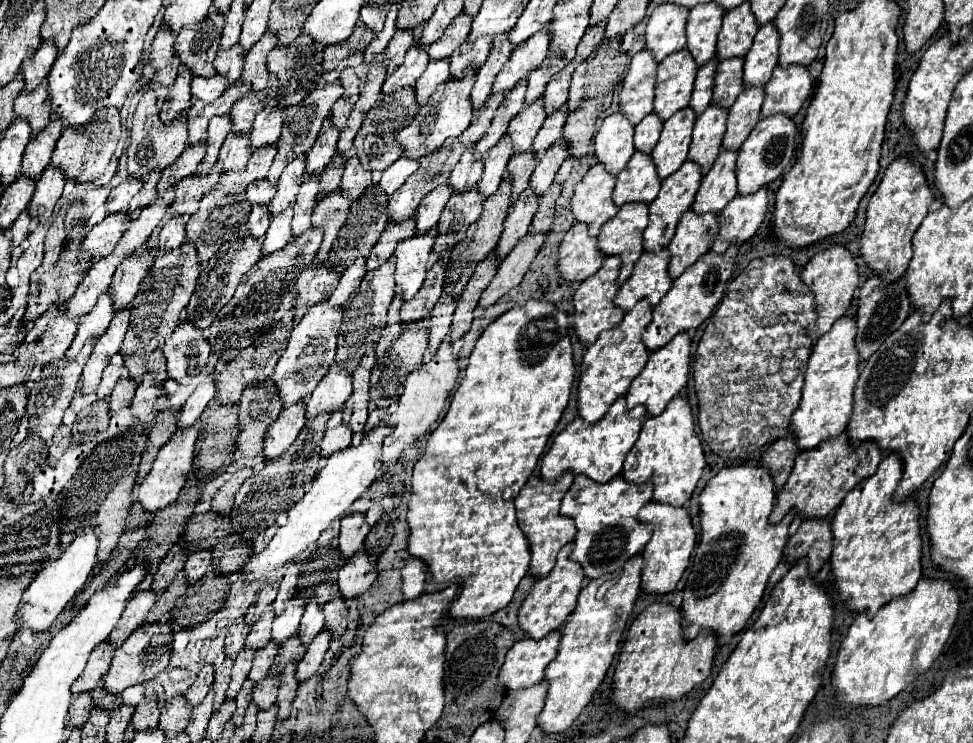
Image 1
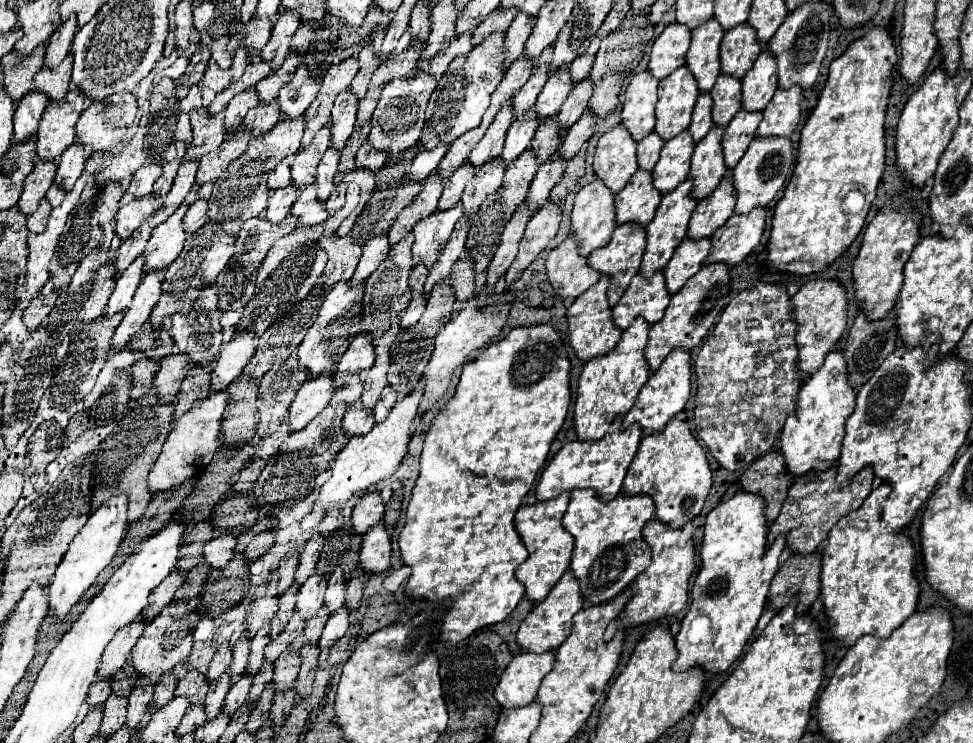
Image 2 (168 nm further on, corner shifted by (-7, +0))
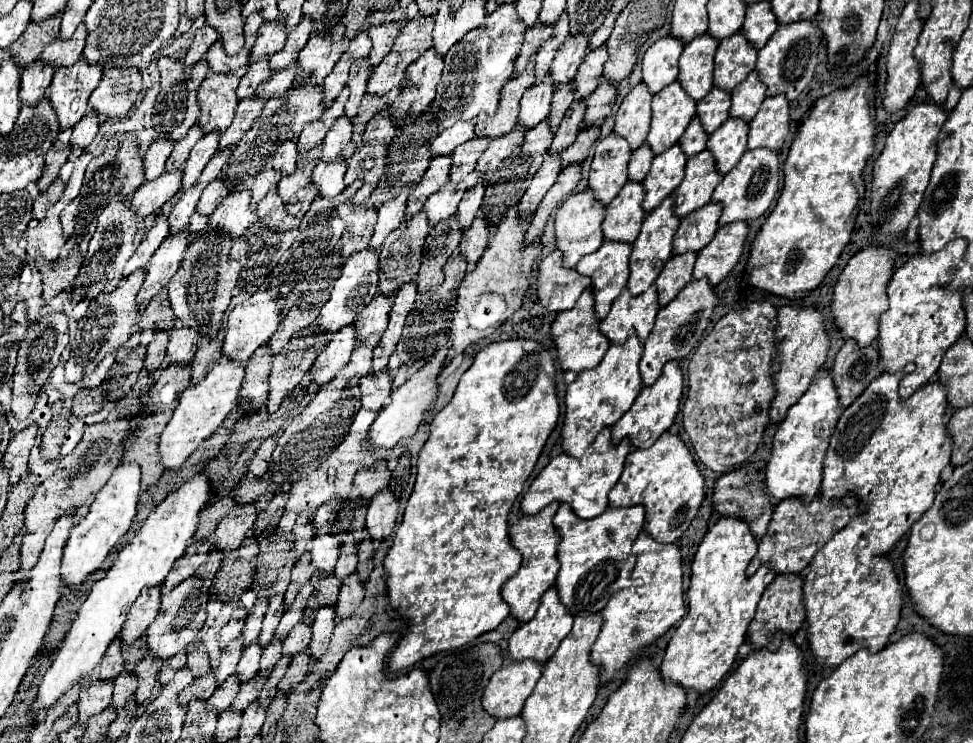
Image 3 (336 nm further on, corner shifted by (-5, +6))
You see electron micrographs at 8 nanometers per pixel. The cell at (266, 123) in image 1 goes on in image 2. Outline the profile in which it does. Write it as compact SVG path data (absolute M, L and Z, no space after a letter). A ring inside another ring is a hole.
M304 64L298 66L294 78L280 88L278 94L278 106L282 112L282 118L300 118L304 114L304 110L312 104L312 100L316 98L318 92L318 84L314 78L310 78L308 68L304 68Z

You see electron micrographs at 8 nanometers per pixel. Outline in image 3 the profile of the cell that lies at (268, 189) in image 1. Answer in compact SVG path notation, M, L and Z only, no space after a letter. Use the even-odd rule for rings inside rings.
M286 140L274 156L274 168L280 170L282 174L292 174L296 170L296 162L298 162L298 146L294 140Z

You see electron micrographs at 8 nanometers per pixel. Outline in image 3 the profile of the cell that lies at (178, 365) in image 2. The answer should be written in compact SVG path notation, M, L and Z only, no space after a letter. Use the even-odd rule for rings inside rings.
M174 328L170 332L170 342L166 354L172 358L172 364L190 364L198 348L200 334L194 328Z

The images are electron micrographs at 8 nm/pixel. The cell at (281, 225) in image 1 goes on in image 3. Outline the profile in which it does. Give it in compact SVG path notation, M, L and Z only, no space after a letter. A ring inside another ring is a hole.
M336 156L332 162L318 162L314 168L314 178L312 184L320 188L320 196L324 198L334 198L338 196L346 184L344 184L344 174L346 174L348 162L342 156Z

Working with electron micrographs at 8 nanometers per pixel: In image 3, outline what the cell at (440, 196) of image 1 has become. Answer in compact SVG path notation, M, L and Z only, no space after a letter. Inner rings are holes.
M472 138L470 142L458 146L452 152L452 172L450 172L450 180L452 182L460 182L464 180L470 172L474 172L476 162L480 158L480 154L486 150L488 146L488 138Z

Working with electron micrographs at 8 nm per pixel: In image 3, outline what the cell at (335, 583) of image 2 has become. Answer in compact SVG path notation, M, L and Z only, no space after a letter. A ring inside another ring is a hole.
M348 542L340 548L340 558L336 562L336 578L342 580L346 576L350 576L354 570L356 570L356 564L358 564L358 550L356 550L356 542Z

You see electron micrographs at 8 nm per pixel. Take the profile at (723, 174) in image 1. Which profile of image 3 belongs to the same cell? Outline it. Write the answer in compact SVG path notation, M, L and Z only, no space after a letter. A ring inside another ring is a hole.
M702 206L694 214L682 218L678 232L674 234L674 254L700 252L718 230L718 206Z

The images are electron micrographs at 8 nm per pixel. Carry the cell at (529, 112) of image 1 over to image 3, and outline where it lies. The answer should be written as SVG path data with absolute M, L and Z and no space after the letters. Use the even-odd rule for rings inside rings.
M578 34L578 36L570 36L560 46L560 50L556 52L556 58L554 58L552 66L550 66L550 76L554 78L556 86L566 84L566 82L570 82L570 78L574 78L582 58L586 56L588 42L590 42L588 36Z

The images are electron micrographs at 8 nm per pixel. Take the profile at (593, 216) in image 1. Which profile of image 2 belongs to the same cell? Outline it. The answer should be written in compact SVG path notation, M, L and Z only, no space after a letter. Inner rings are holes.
M596 178L574 198L572 232L580 242L580 254L588 256L592 250L608 244L616 226L614 194L600 178Z

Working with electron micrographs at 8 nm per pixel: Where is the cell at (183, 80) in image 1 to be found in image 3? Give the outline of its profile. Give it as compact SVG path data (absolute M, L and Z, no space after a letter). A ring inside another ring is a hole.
M204 24L200 30L196 30L194 42L192 42L192 46L190 46L188 54L186 54L184 64L190 68L194 62L202 60L204 54L206 54L206 50L208 50L216 40L218 40L218 32L216 32L214 28L210 28L208 24Z

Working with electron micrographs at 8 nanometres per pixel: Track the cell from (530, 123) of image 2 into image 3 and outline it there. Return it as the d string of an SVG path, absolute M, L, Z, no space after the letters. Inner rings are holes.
M546 76L542 82L532 84L526 94L522 96L520 102L520 118L518 124L528 130L538 126L538 122L546 120L548 112L550 112L550 102L552 102L552 94L554 94L554 82L550 76Z

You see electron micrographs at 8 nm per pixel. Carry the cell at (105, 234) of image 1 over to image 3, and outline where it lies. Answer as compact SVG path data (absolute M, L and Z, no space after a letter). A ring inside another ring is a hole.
M182 170L162 172L156 180L142 182L142 186L132 196L132 210L138 216L154 214L168 202L174 194L178 194L182 186Z

